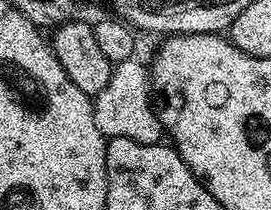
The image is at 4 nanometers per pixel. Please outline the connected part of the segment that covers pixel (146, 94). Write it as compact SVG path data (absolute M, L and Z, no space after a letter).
M131 57L114 65L107 88L93 98L95 124L106 139L126 138L139 144L158 144L162 141L163 131L157 119L149 71L146 63L137 61L136 57Z

